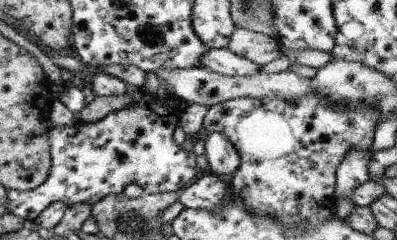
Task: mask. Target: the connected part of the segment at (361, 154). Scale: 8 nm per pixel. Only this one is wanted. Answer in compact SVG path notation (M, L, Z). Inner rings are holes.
M363 149L363 151L349 151L345 155L345 159L339 163L336 172L336 185L334 199L336 201L336 217L341 217L343 221L351 215L353 207L353 199L349 199L349 191L357 188L357 185L362 185L369 181L369 161L373 157L373 150Z

